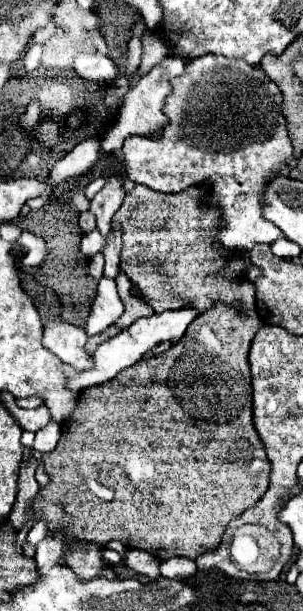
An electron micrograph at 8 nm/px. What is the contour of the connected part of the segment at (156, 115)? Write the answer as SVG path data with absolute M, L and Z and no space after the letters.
M167 58L161 64L157 64L147 76L143 76L141 80L133 82L129 94L125 96L125 102L121 106L121 112L117 116L117 120L107 128L103 138L101 138L101 148L107 153L114 153L122 148L125 139L128 135L143 135L149 136L157 130L163 130L165 124L169 124L169 118L163 112L163 104L165 98L171 92L171 84L169 78L177 76L183 70L183 62L175 60L175 58Z

